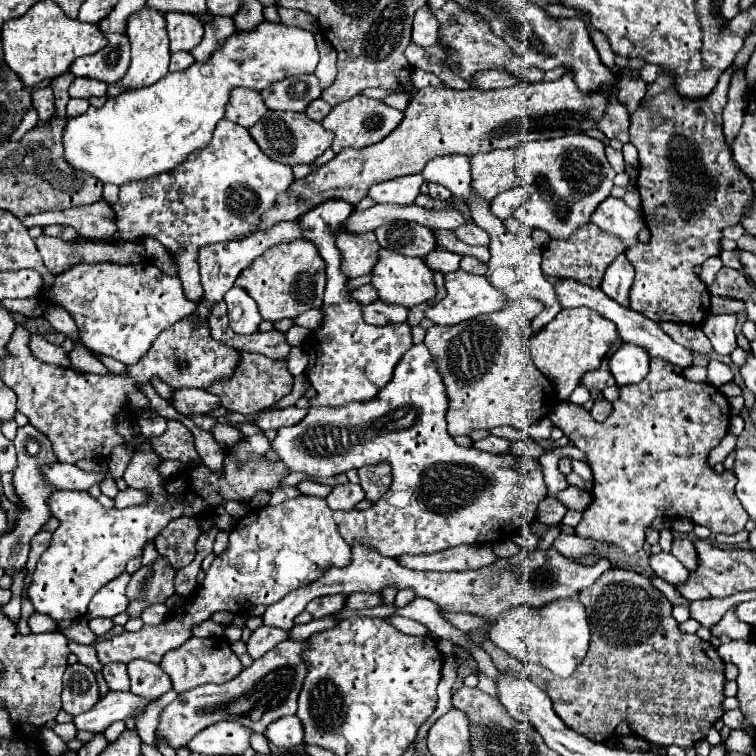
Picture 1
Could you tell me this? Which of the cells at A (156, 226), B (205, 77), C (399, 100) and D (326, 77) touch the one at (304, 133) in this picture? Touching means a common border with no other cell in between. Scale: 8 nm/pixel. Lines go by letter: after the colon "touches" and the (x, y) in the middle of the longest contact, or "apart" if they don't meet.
A: touches (265, 153)
B: apart
C: apart
D: apart

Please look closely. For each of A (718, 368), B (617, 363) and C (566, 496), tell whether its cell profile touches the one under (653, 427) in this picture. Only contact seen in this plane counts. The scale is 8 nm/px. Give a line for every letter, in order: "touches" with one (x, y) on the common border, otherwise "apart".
A: touches (711, 384)
B: touches (643, 378)
C: touches (589, 504)

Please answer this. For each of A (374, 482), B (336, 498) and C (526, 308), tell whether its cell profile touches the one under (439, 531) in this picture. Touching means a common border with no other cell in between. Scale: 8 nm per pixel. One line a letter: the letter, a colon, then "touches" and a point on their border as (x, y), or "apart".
A: touches (390, 472)
B: touches (343, 510)
C: touches (443, 385)

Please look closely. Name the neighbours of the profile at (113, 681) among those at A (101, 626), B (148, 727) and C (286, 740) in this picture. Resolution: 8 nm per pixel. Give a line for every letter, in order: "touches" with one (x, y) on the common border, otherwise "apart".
A: apart
B: apart
C: apart

